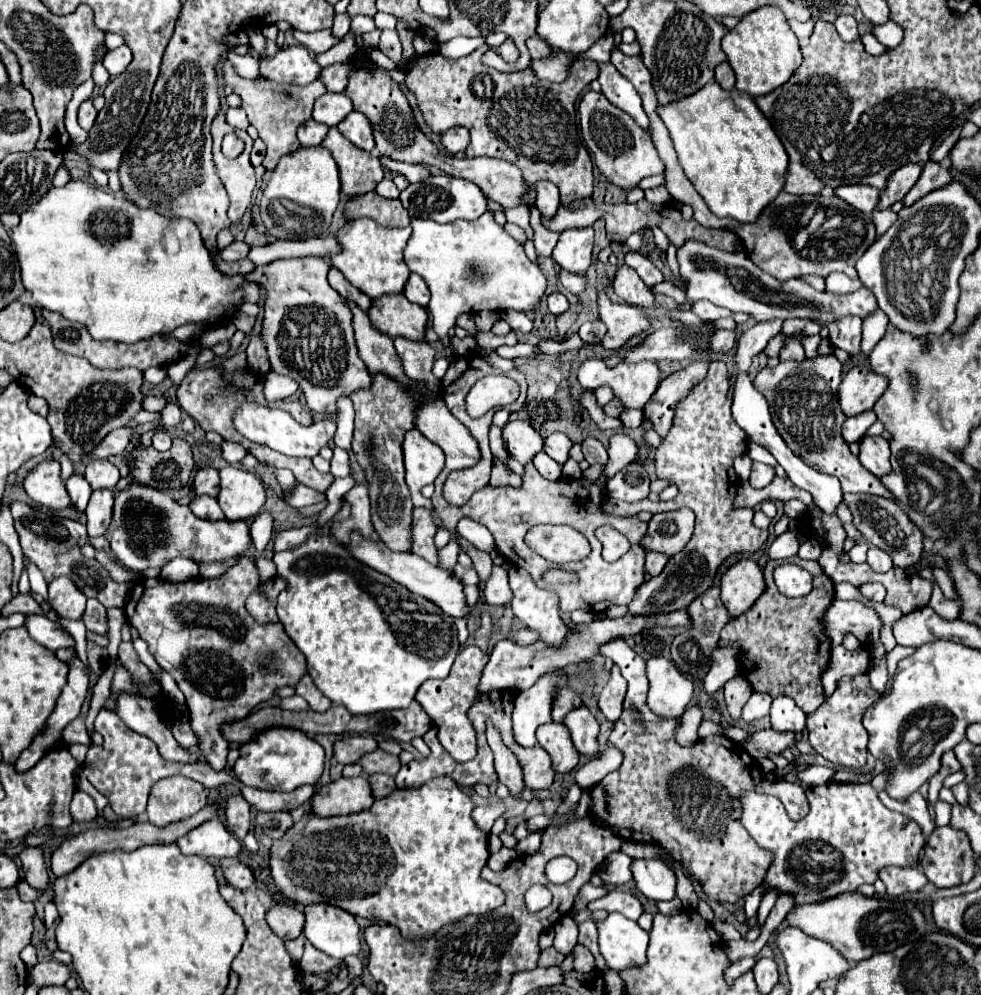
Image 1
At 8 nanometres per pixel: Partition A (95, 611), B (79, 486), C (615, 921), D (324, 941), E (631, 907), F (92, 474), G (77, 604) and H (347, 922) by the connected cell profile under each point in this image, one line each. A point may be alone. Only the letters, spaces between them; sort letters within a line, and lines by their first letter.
A
B
C
D H
E
F
G

